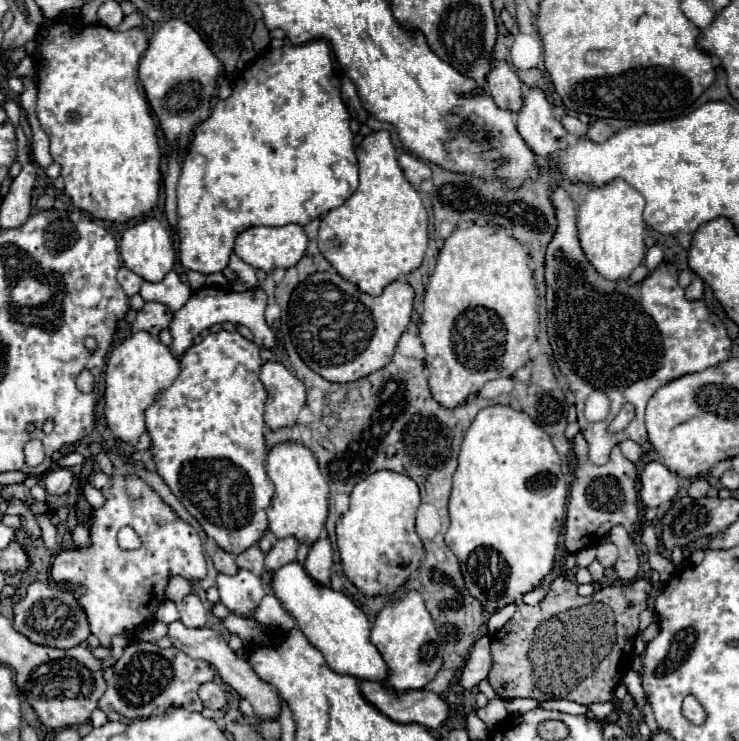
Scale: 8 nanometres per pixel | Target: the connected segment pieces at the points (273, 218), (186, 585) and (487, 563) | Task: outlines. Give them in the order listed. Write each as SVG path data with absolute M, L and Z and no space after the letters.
M326 41L270 49L239 76L242 77L234 82L232 95L218 101L210 119L196 127L178 179L180 261L186 269L204 275L218 273L228 265L240 227L306 225L340 207L358 187L350 113L340 97L340 79L336 77L332 51Z
M172 577L170 583L168 583L168 589L166 589L166 595L170 601L178 603L180 599L184 599L186 595L192 593L192 583L184 577Z
M494 405L494 407L482 409L476 415L476 419L472 421L470 429L464 435L460 457L458 457L458 469L454 473L454 487L452 487L452 495L450 495L450 529L446 533L446 545L454 551L454 555L460 561L460 569L462 569L462 577L466 581L466 589L470 591L470 595L474 599L478 599L482 603L482 607L488 613L496 613L498 609L514 603L518 597L526 595L528 591L540 587L542 579L554 569L558 537L560 537L560 531L562 531L562 523L566 519L566 493L568 493L568 487L566 487L566 479L560 471L560 457L558 457L550 437L540 427L536 427L536 423L532 423L532 419L524 411L516 411L516 409L506 407L506 405Z

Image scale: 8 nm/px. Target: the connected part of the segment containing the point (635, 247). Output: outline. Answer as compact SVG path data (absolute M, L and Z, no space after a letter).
M616 179L604 187L590 187L578 209L578 235L586 259L604 279L628 279L642 263L646 225L642 219L644 197L626 181Z

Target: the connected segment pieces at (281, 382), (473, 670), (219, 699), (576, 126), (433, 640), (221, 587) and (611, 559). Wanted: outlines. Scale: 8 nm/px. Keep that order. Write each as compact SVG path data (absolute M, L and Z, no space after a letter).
M266 361L260 367L260 381L268 391L264 421L270 429L294 425L300 409L306 405L306 389L282 363Z
M484 635L474 643L474 649L464 665L462 677L460 677L460 685L464 689L474 689L478 687L478 683L482 679L488 677L490 669L492 669L492 657L490 657L490 637Z
M210 681L210 683L200 685L198 695L200 695L204 707L222 709L222 707L226 705L226 691L224 691L224 687L222 687L220 683L216 683L216 681Z
M564 115L564 117L562 117L562 125L564 125L564 129L566 129L568 133L572 133L572 135L576 135L576 137L586 137L588 125L584 125L580 119L570 117L570 115Z
M406 591L398 601L384 605L384 609L376 615L370 641L378 647L390 667L390 675L384 683L396 691L422 689L442 667L442 639L418 591Z
M238 569L236 575L218 573L216 587L220 601L238 617L252 617L258 603L266 595L262 579L252 575L248 569Z
M610 541L600 543L600 545L596 547L596 559L602 563L604 569L614 567L614 563L616 563L616 559L618 559L618 547L616 547L614 543L610 543Z

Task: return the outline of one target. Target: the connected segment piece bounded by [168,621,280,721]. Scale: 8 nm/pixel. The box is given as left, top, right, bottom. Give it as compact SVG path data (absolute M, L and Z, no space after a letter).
M174 621L174 623L168 625L168 637L172 639L172 645L174 645L174 647L182 649L182 651L184 651L186 655L190 655L192 659L202 659L202 661L210 663L212 667L216 667L216 671L220 673L222 681L228 683L232 689L236 689L242 699L248 699L248 701L252 703L254 713L256 713L256 719L260 719L260 721L274 721L274 719L278 719L278 715L280 715L280 695L276 693L276 689L274 689L268 681L260 679L260 677L250 669L250 663L248 663L244 657L236 655L236 653L226 645L226 641L220 637L218 631L208 629L208 627L190 629L190 627L184 627L182 621Z

